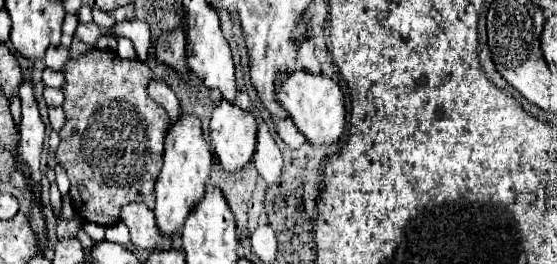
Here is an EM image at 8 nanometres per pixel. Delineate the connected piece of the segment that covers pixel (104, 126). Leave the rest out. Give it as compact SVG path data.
M90 49L86 55L82 55L80 59L72 59L66 63L64 67L64 75L66 75L66 83L62 87L64 91L64 113L66 113L66 123L60 131L60 147L58 147L58 159L62 163L62 167L66 169L68 173L68 179L70 179L70 197L72 197L72 203L78 211L78 215L84 219L84 221L92 221L92 223L98 223L98 225L104 225L104 227L110 227L110 225L116 225L120 221L120 211L126 203L144 203L148 205L150 209L154 207L154 181L160 173L160 167L162 167L162 141L164 141L164 135L166 135L166 125L170 125L170 117L166 113L166 109L162 105L158 105L154 99L150 99L150 95L146 93L146 85L148 81L154 77L150 67L146 63L140 63L136 59L122 59L118 57L118 53L114 51L108 51L108 49Z

